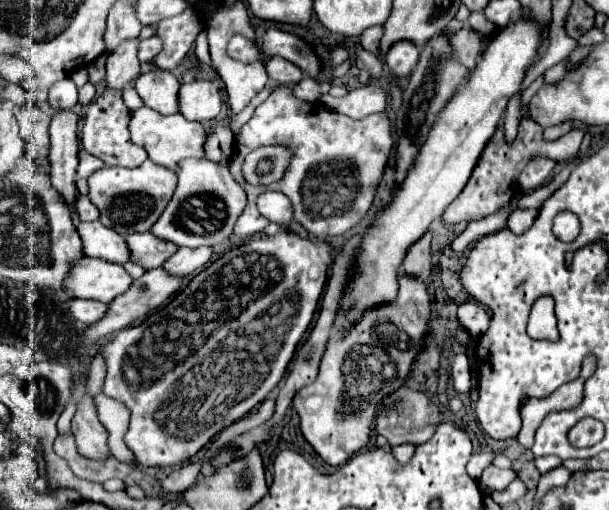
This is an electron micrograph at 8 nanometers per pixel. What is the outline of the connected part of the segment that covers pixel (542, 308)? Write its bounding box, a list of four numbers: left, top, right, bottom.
[528,299,558,341]

